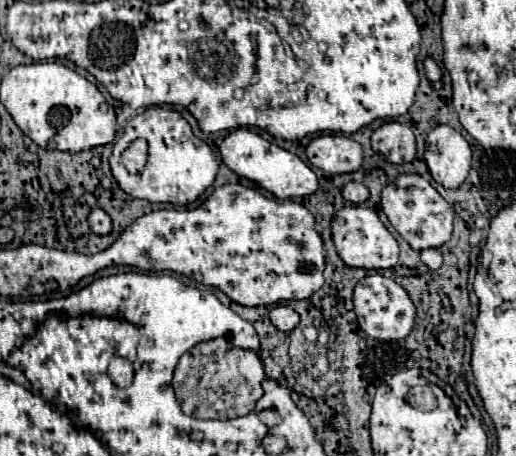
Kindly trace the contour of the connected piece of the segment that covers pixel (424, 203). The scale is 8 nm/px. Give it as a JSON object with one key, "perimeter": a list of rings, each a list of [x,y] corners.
{"perimeter":[[[402,174],[392,184],[388,184],[382,190],[382,210],[388,216],[394,230],[416,252],[424,248],[440,248],[444,242],[450,240],[454,212],[450,204],[438,194],[438,190],[418,174]]]}

